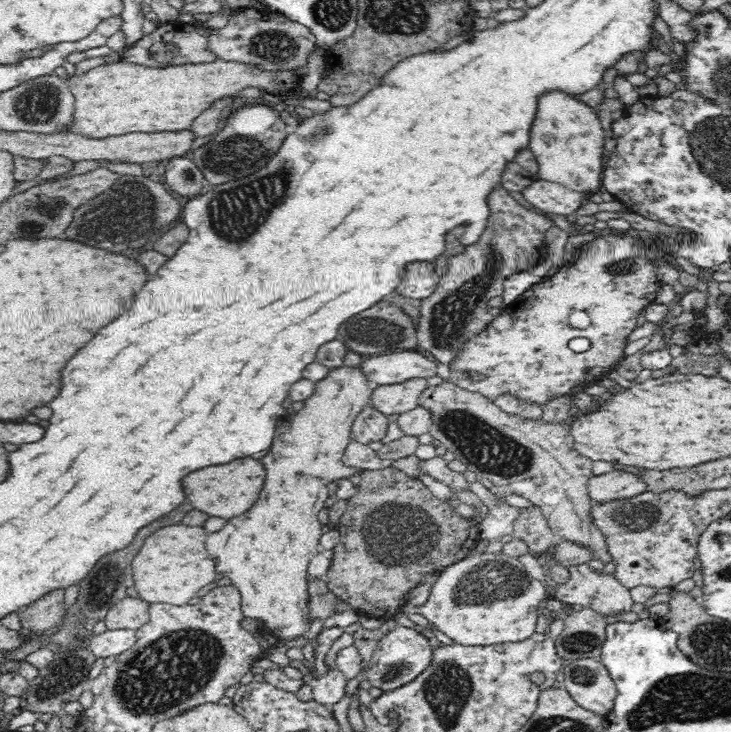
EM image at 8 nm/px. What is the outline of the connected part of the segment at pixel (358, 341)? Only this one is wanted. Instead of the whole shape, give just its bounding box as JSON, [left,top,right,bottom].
[340,299,418,355]

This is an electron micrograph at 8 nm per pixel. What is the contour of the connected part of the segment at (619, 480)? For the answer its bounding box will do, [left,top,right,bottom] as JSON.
[588,472,646,506]

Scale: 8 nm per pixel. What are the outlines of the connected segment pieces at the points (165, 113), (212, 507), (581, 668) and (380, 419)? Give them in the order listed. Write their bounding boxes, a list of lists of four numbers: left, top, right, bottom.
[[66,59,306,137],[182,458,266,520],[562,657,617,715],[352,404,390,444]]

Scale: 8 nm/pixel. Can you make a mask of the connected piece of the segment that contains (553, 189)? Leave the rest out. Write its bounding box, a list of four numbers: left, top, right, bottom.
[524,179,585,216]

